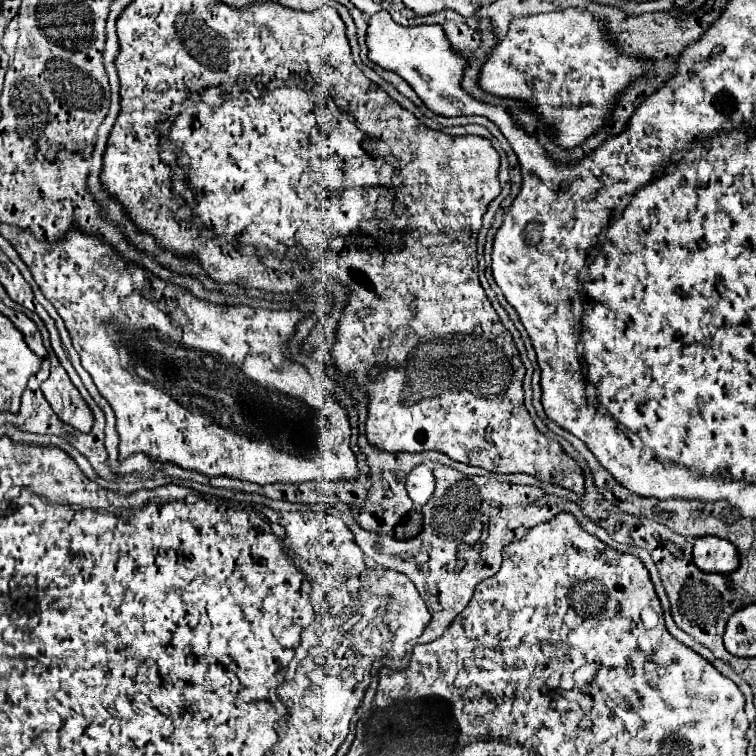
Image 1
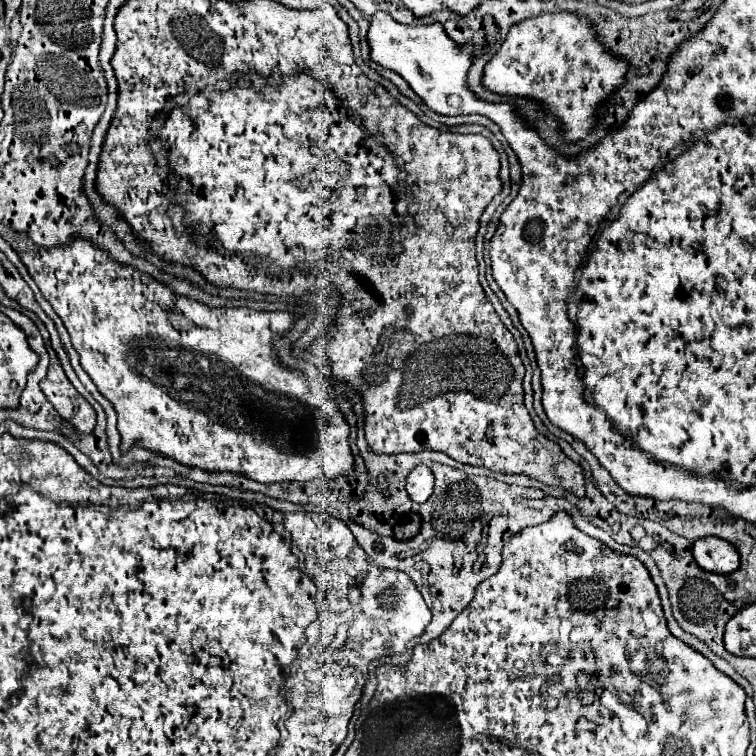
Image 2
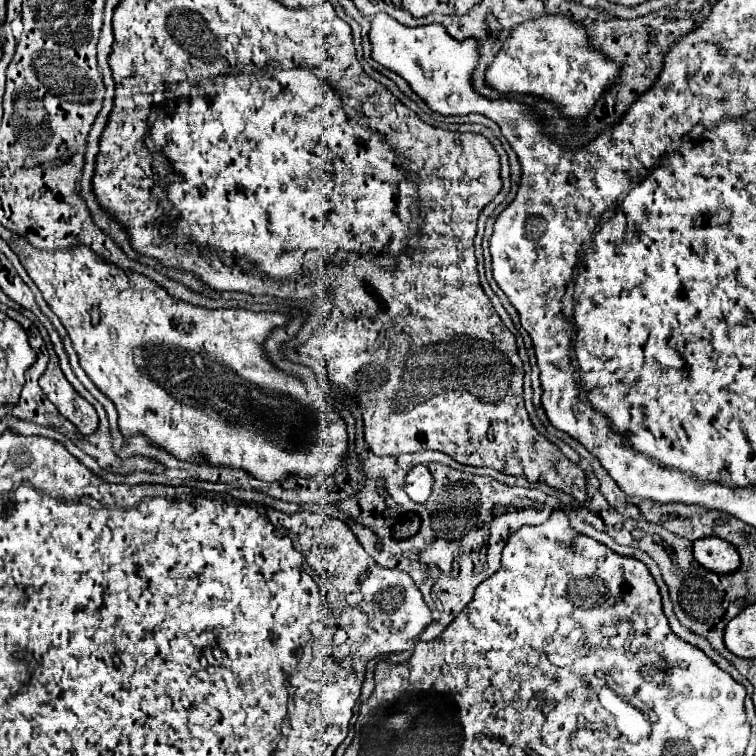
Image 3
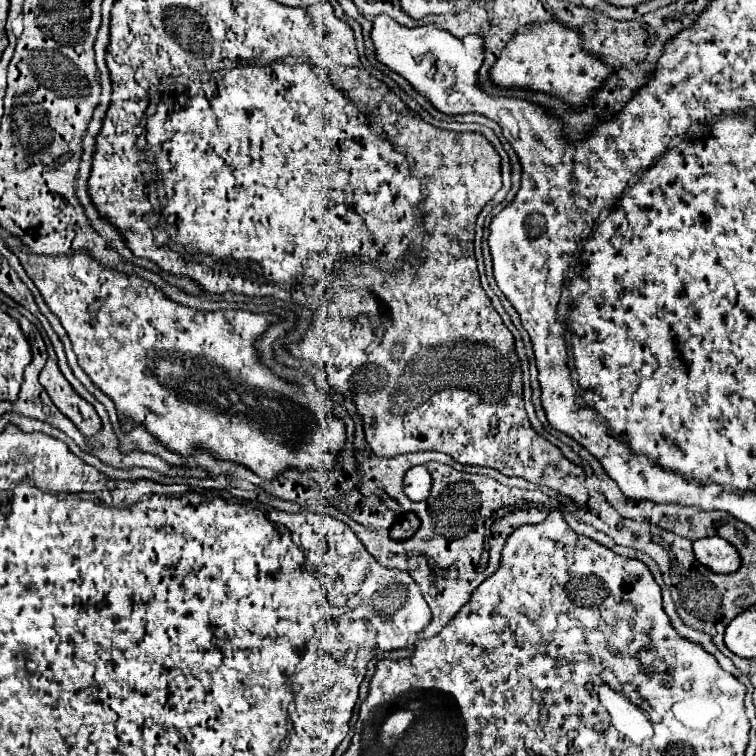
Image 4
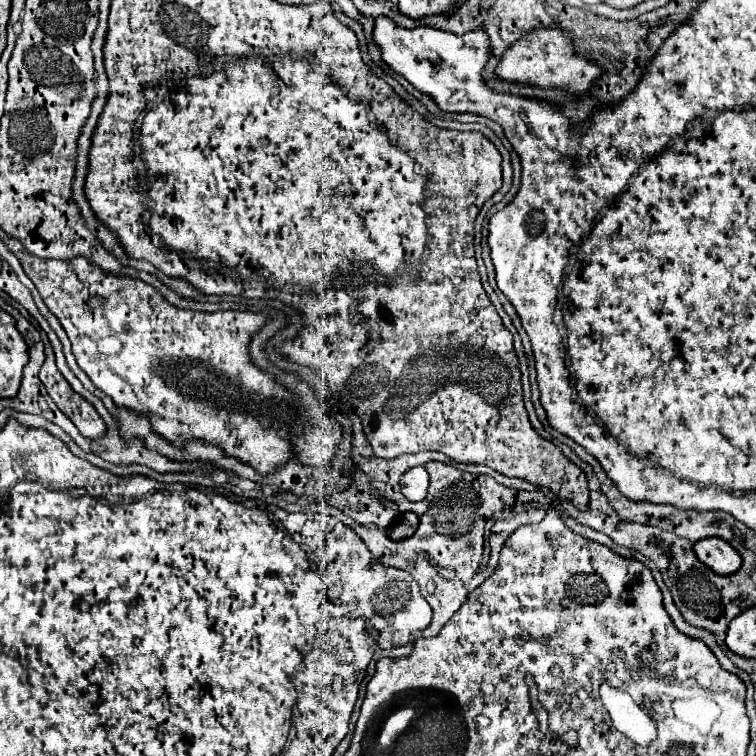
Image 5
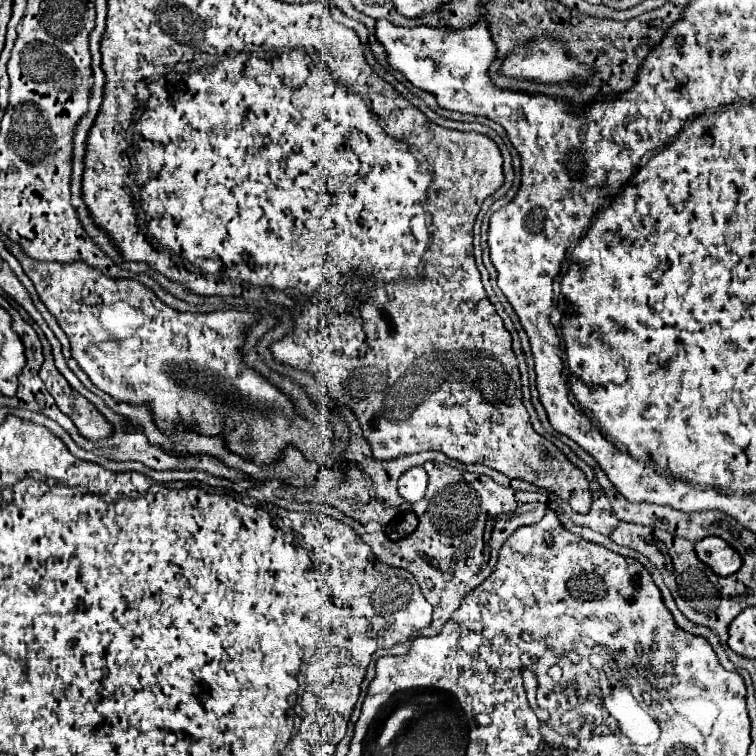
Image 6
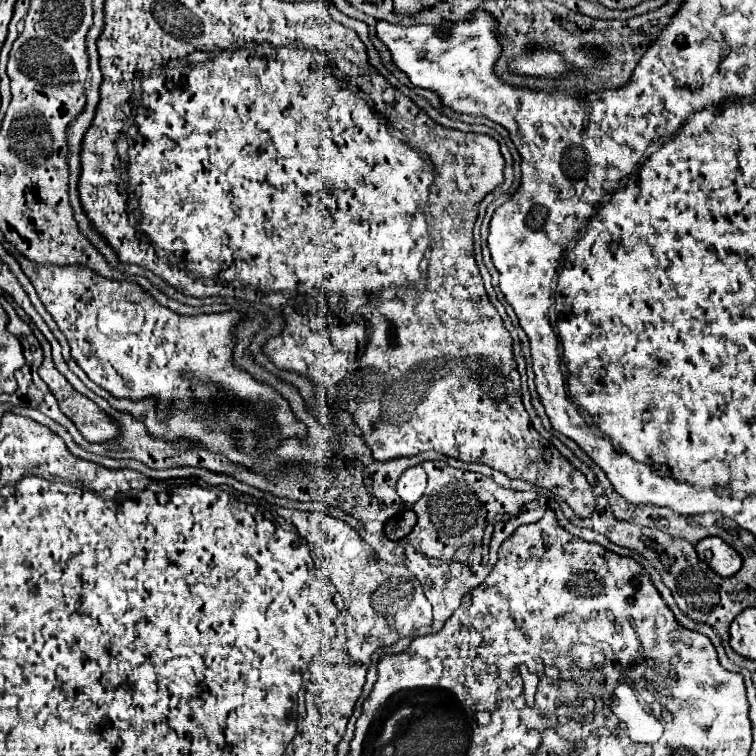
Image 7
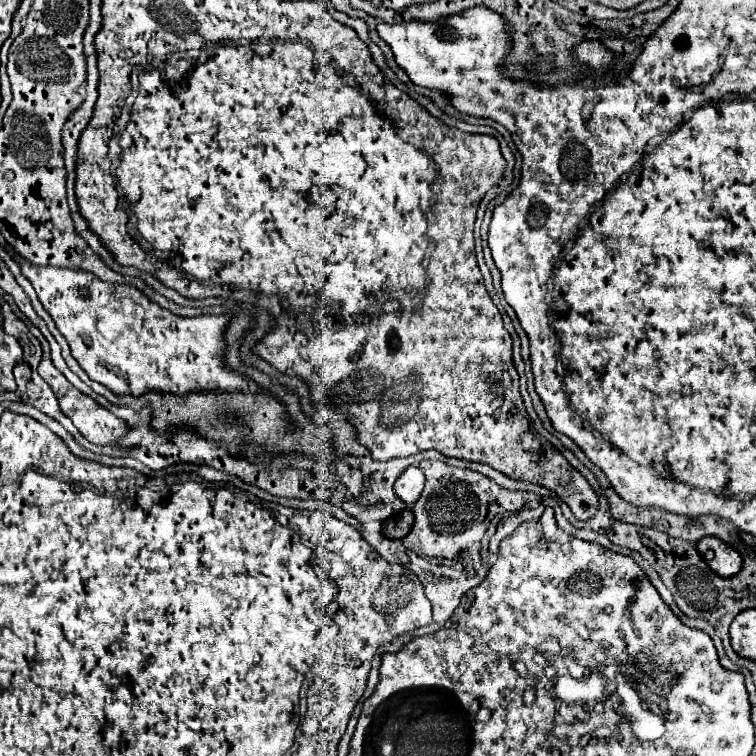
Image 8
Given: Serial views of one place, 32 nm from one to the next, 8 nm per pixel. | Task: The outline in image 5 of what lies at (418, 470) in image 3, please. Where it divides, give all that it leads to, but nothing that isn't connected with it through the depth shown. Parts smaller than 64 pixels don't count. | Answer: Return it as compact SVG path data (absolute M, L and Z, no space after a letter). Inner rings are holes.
M414 466L402 476L400 484L402 484L402 494L410 502L418 502L418 500L424 500L426 492L428 492L430 478L428 478L428 472L424 466Z

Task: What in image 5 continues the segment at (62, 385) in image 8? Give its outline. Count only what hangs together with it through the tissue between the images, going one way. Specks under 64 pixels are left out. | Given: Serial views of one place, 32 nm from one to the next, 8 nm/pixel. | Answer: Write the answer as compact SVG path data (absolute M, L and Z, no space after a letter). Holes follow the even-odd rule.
M46 358L40 370L40 382L52 396L54 404L74 422L84 438L94 440L106 432L106 426L94 406L86 402L80 394L76 394L66 378L60 374L60 370L56 368L56 358Z

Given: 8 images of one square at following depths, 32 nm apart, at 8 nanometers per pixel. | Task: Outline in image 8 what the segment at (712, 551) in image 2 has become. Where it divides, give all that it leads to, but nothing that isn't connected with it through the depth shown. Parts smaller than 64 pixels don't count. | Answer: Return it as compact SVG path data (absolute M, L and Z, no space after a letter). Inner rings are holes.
M702 538L696 548L708 566L722 578L730 578L742 568L742 556L720 538Z

